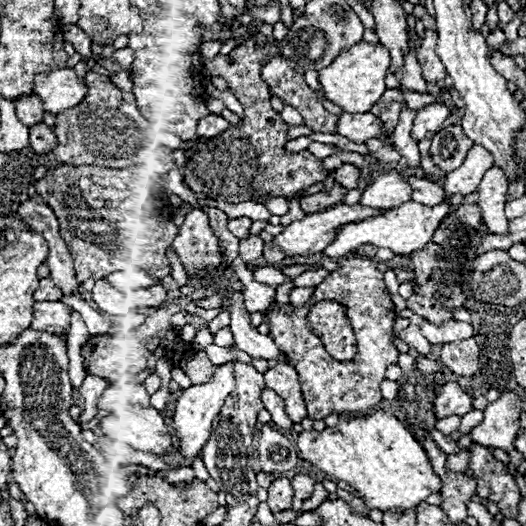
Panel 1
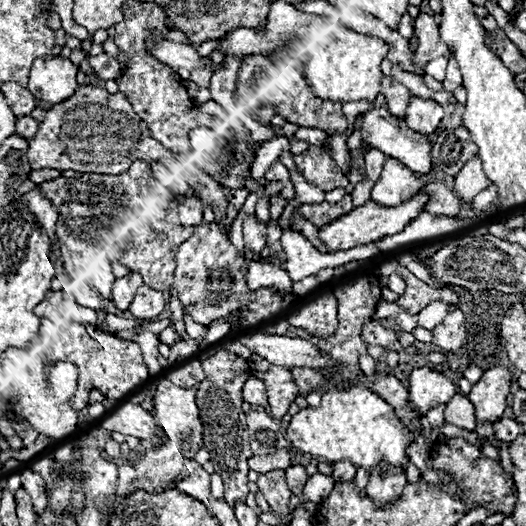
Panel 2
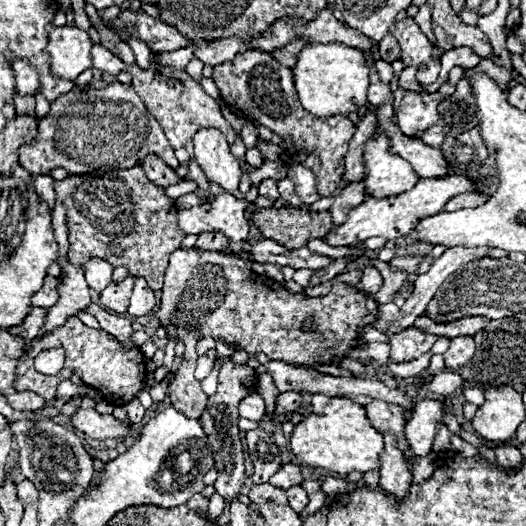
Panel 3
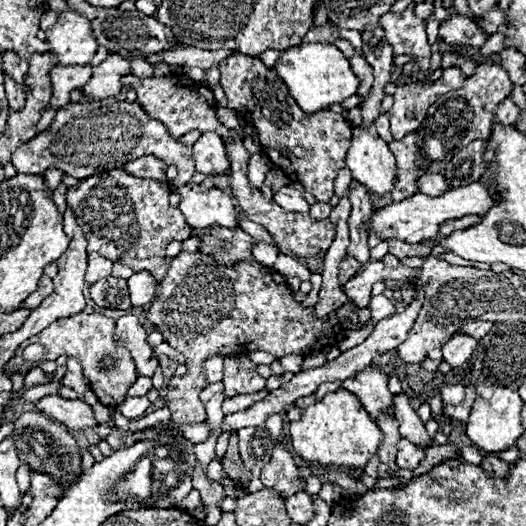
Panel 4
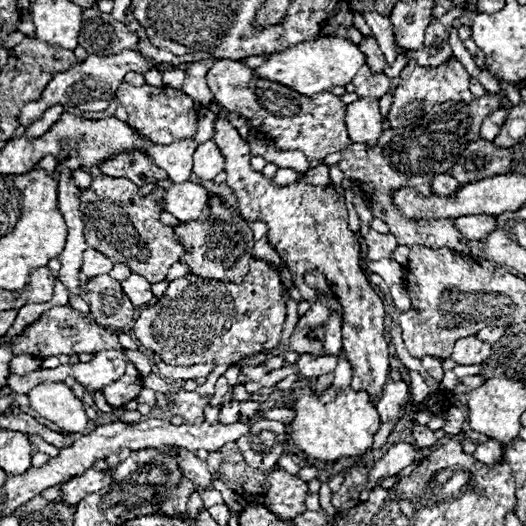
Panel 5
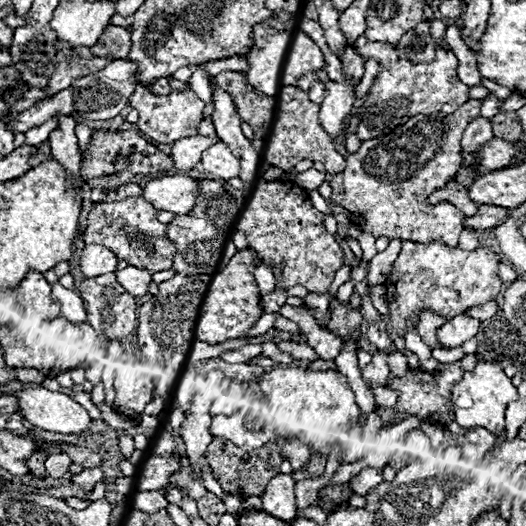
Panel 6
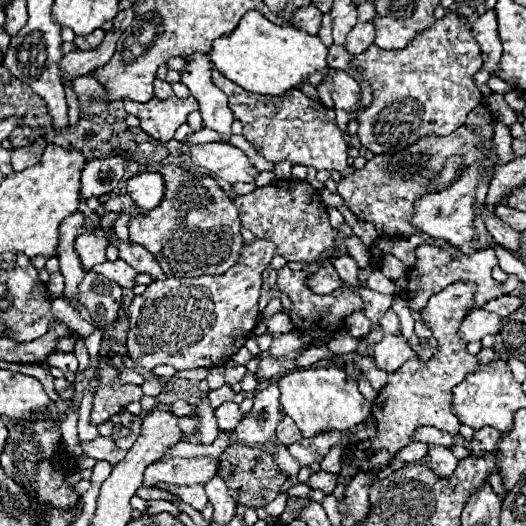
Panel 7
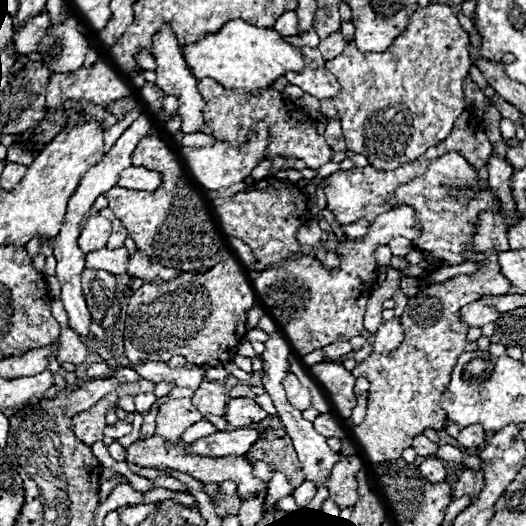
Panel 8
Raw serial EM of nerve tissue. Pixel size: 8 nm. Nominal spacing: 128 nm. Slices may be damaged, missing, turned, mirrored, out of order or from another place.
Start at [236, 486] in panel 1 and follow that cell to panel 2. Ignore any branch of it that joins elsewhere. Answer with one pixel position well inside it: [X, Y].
[220, 400]

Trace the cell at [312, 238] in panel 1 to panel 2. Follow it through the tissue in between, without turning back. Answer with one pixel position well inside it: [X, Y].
[364, 226]

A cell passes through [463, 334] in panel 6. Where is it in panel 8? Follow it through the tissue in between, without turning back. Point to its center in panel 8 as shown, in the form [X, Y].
[477, 315]

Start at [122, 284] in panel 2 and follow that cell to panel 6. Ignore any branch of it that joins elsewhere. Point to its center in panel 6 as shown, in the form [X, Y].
[109, 309]

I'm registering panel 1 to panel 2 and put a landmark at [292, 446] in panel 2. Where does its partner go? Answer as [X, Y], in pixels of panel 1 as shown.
[302, 461]

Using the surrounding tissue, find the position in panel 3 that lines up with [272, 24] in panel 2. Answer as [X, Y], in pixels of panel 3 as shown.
[282, 22]

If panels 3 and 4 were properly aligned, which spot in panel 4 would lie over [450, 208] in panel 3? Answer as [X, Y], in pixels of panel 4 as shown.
[437, 223]

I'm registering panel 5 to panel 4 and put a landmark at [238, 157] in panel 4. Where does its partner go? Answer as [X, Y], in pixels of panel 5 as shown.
[238, 154]

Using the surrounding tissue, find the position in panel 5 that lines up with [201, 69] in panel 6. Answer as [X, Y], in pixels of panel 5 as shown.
[188, 68]

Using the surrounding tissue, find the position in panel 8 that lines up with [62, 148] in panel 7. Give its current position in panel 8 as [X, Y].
[74, 140]

